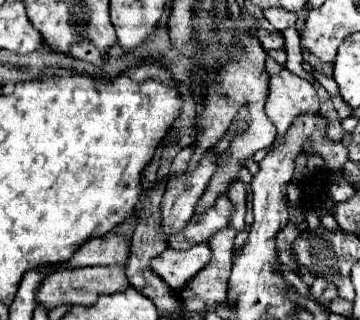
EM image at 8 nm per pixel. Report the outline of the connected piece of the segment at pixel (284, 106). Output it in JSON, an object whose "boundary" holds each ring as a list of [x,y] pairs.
{"boundary":[[[287,68],[271,76],[271,120],[277,126],[275,144],[285,140],[285,134],[297,116],[315,114],[317,110],[319,98],[311,82],[291,74]]]}

